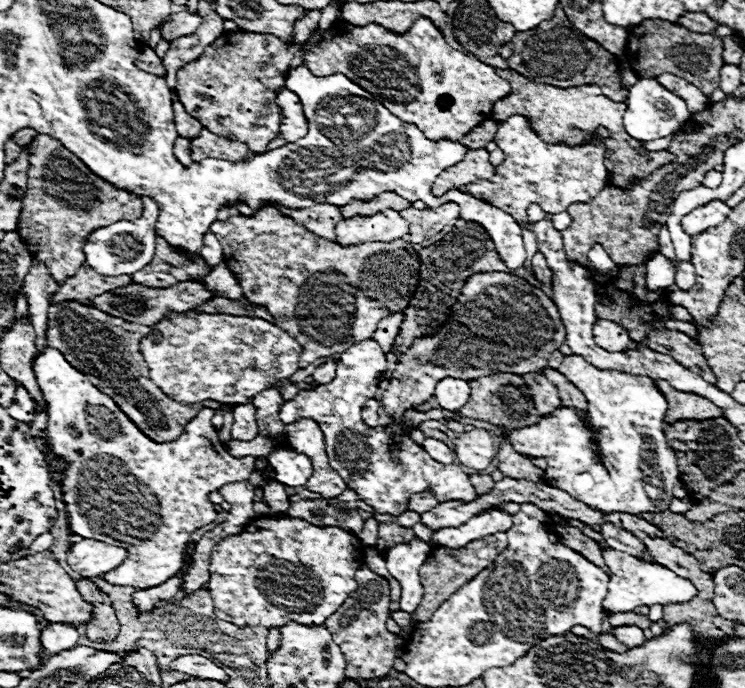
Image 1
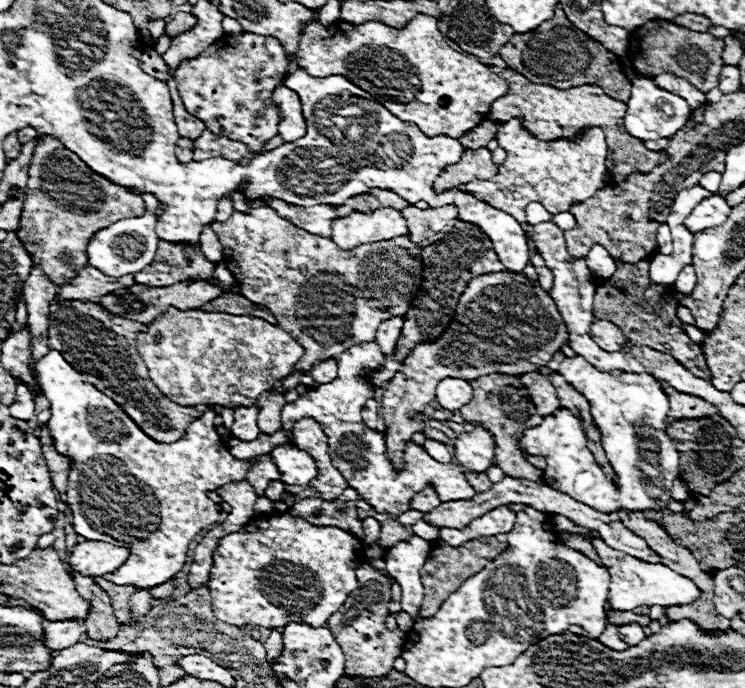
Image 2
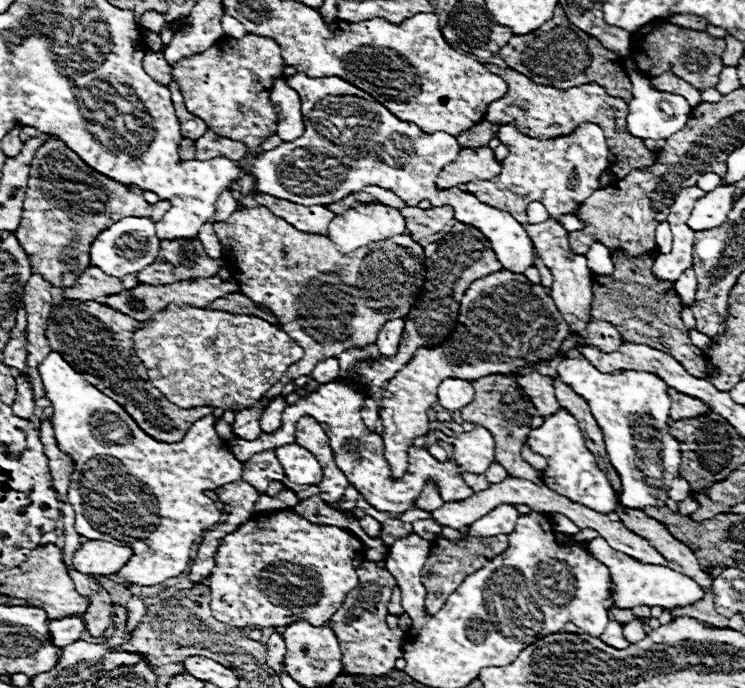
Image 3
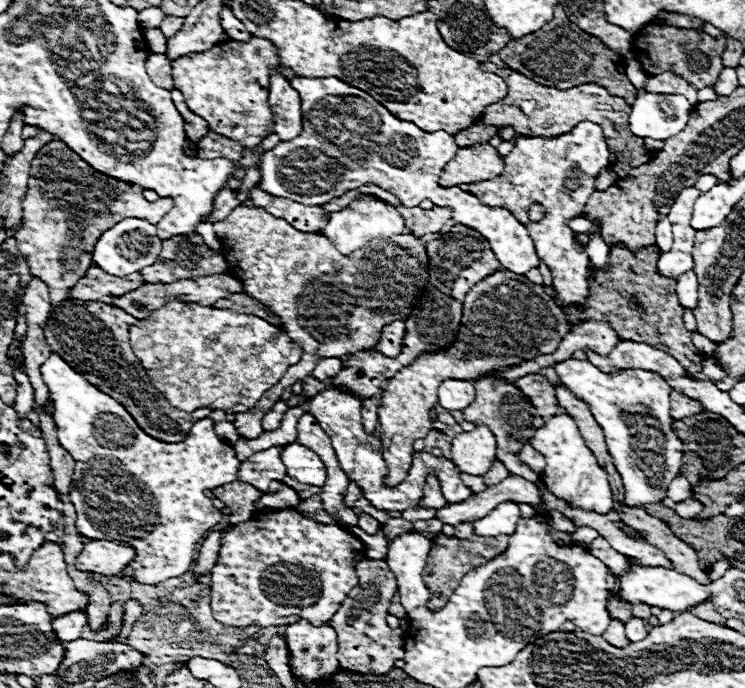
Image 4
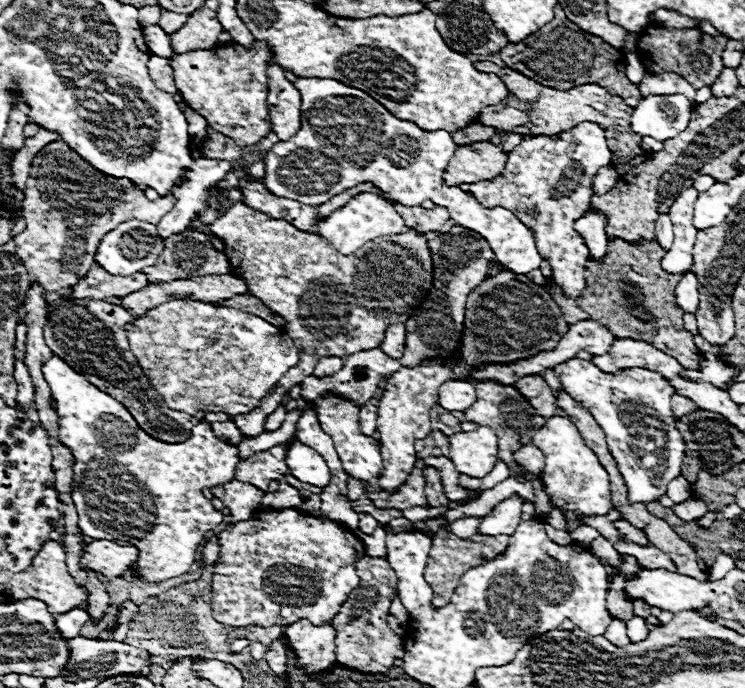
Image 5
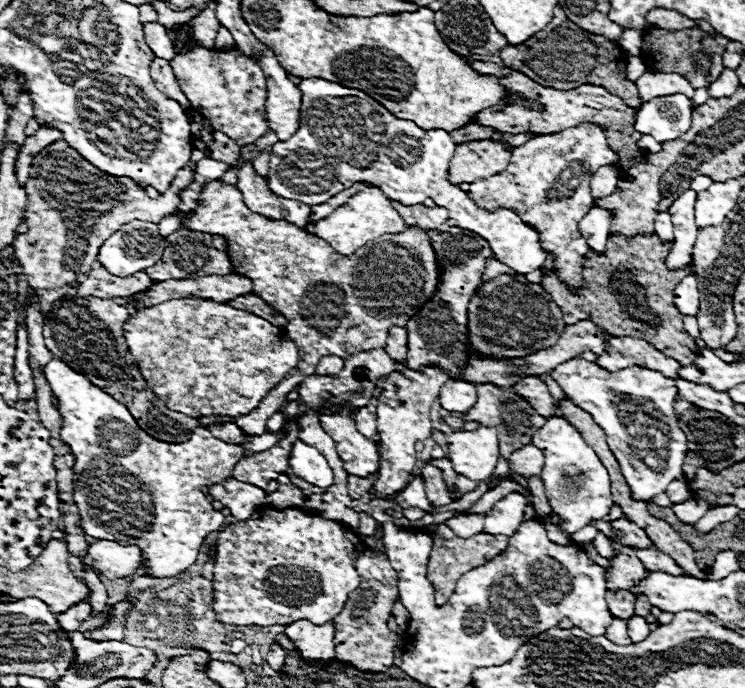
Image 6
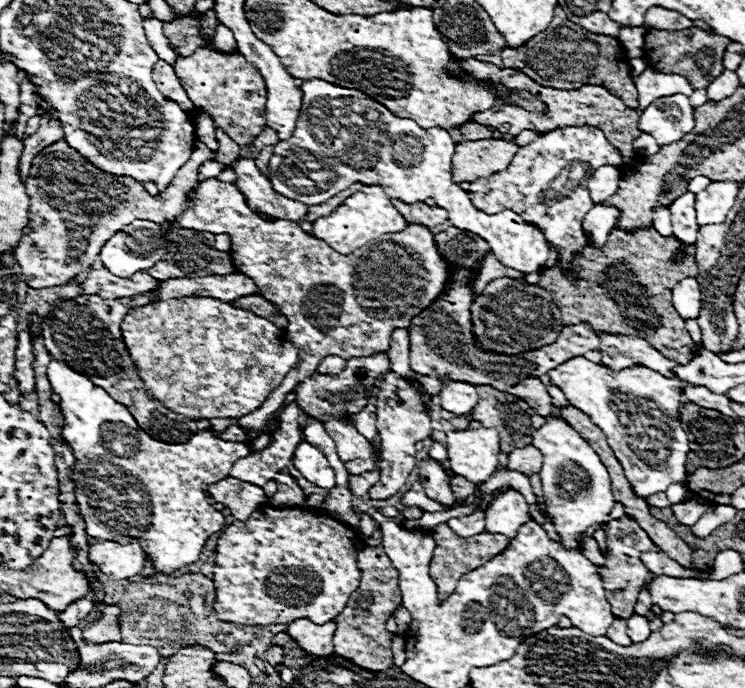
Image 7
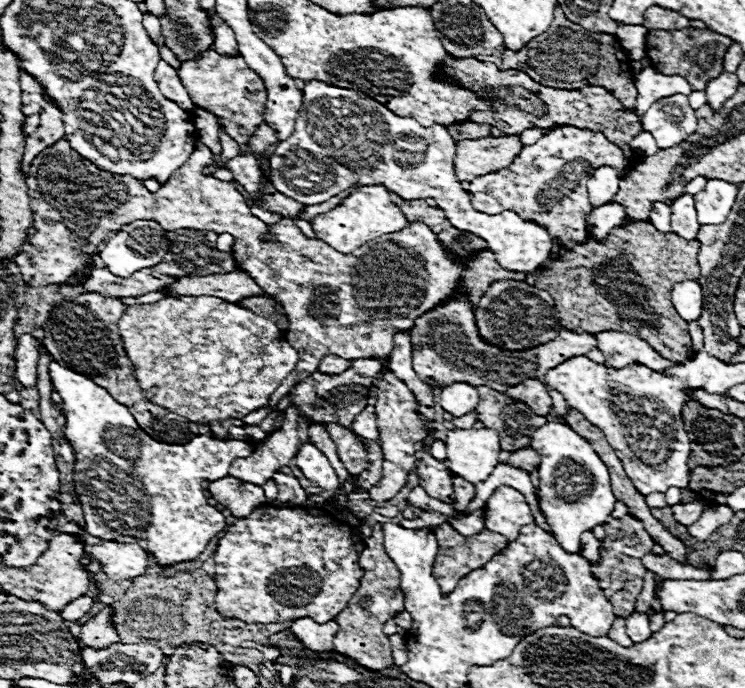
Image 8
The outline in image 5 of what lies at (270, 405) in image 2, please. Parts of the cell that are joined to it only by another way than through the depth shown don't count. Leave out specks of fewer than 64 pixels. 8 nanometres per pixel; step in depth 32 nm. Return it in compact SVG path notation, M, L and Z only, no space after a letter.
M280 404L280 406L276 408L276 412L272 412L272 414L268 416L264 428L266 428L266 430L278 430L278 428L282 426L282 422L284 422L284 406Z

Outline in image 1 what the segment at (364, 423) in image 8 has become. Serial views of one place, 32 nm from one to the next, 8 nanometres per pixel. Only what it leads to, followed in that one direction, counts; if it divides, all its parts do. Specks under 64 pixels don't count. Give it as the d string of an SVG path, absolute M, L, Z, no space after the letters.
M370 398L364 408L362 408L362 420L370 426L370 428L376 428L378 426L378 420L380 420L380 402Z

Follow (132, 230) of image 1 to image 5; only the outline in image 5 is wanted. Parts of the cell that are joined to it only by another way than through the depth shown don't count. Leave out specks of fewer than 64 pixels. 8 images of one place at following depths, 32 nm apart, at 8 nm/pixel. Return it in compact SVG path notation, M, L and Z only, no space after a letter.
M122 222L116 230L104 236L104 240L98 246L96 262L108 270L108 274L114 276L128 276L134 272L142 272L146 266L154 266L164 250L164 238L158 236L158 230L154 224L148 222Z

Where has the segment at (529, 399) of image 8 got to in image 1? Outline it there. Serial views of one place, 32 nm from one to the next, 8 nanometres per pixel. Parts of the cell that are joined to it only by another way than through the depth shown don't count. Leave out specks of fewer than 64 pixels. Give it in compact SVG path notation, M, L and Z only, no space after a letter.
M532 372L532 374L524 374L522 378L524 378L524 384L530 390L532 402L534 402L534 406L536 406L540 416L550 414L552 410L556 410L560 406L558 390L556 390L556 386L544 374Z

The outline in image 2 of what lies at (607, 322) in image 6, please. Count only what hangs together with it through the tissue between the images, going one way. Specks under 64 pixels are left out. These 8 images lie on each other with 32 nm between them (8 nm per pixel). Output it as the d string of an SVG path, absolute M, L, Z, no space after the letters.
M644 258L636 264L616 262L614 276L606 280L604 278L598 280L606 284L596 284L596 292L594 292L596 318L610 320L612 324L620 326L620 330L632 344L646 344L664 354L672 354L672 358L676 358L692 374L696 374L698 378L710 380L712 374L710 374L710 368L706 366L702 348L692 344L688 334L680 328L682 322L676 316L676 308L680 304L672 298L672 286L654 286L648 276L648 266L650 266L650 258Z

